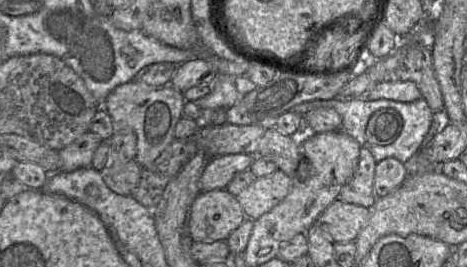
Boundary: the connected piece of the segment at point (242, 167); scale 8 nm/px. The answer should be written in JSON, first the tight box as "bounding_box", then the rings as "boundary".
{"bounding_box":[200,154,255,192],"boundary":[[[227,154],[211,159],[200,178],[201,192],[226,189],[234,176],[250,169],[255,158],[251,154]]]}

